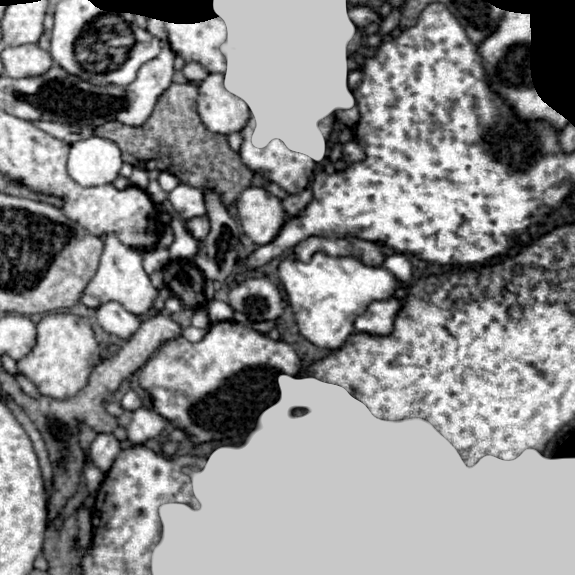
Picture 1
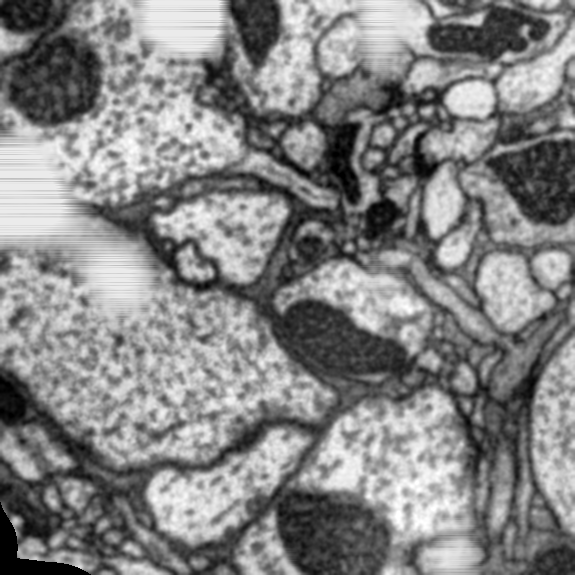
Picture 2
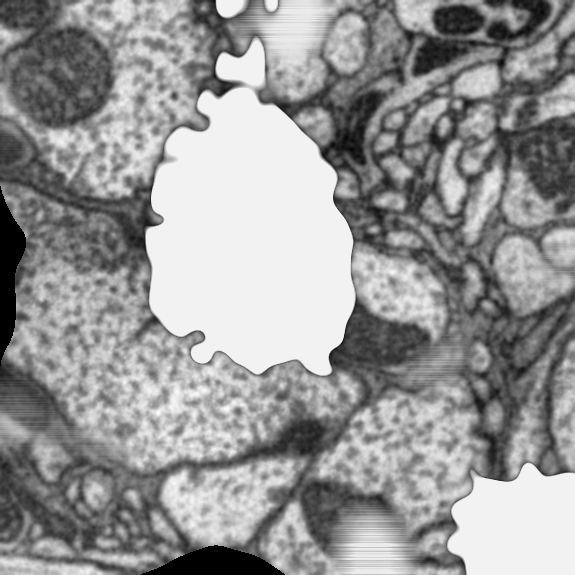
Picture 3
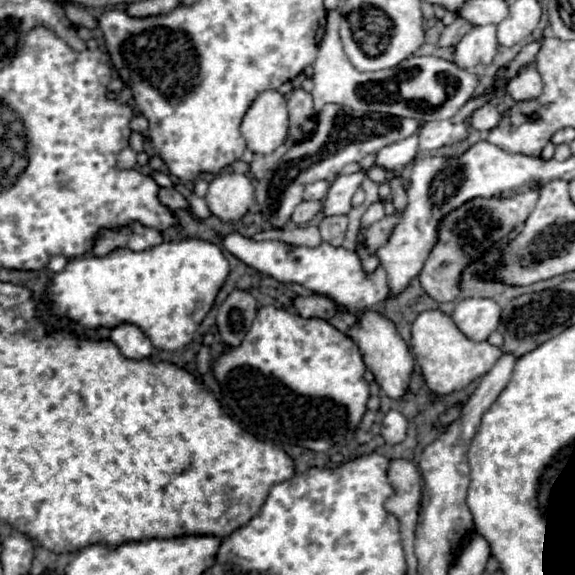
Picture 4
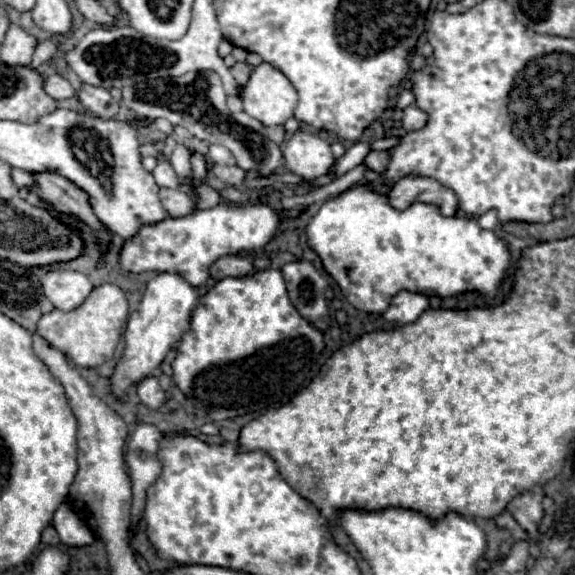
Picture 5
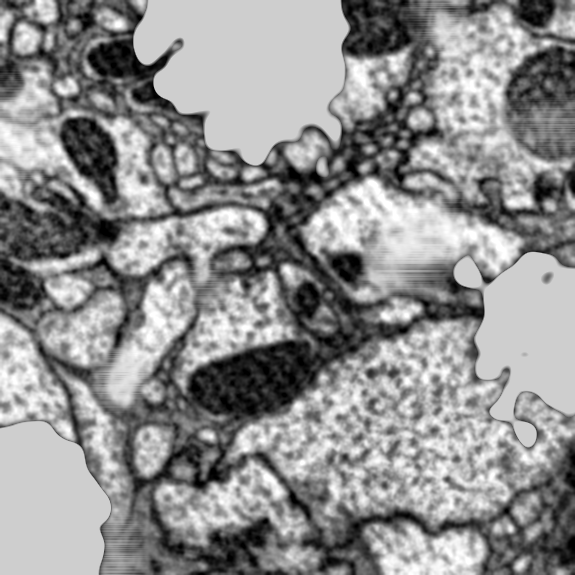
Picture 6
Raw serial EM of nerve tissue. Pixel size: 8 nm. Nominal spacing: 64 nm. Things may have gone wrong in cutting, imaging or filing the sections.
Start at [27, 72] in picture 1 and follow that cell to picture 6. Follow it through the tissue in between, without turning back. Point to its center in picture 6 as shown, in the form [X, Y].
[42, 9]

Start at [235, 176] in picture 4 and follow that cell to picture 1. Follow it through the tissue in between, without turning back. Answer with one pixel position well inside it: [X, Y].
[260, 214]

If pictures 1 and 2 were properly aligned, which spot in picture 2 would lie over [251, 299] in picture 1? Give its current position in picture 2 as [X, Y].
[316, 238]

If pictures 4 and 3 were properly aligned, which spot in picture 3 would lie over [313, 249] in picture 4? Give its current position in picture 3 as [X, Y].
[395, 177]

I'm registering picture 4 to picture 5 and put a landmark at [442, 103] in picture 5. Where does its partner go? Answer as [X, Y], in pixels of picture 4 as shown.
[95, 141]

